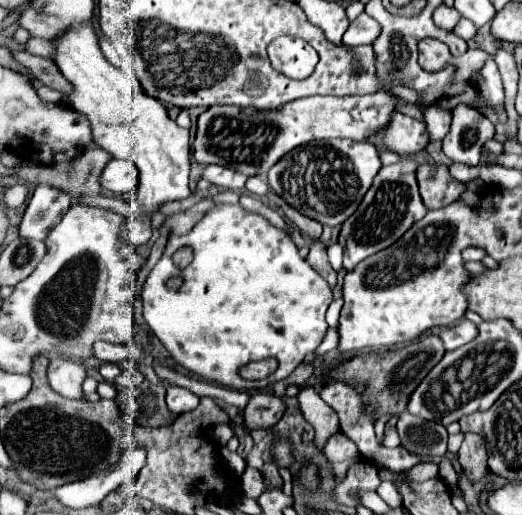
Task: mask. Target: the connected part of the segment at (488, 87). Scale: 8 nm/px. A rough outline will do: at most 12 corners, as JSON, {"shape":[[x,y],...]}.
{"shape":[[489,55],[481,67],[485,83],[481,93],[493,105],[505,99],[495,57]]}

